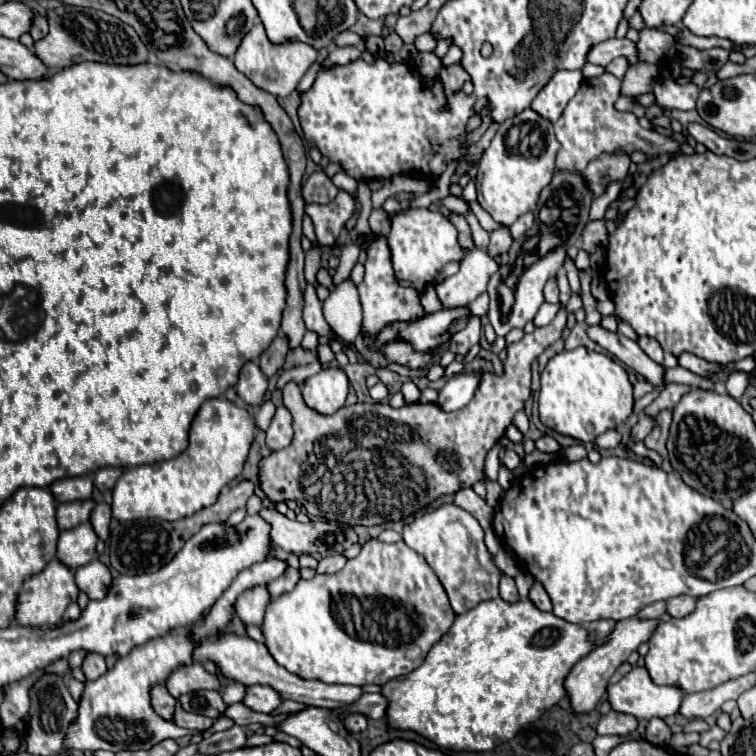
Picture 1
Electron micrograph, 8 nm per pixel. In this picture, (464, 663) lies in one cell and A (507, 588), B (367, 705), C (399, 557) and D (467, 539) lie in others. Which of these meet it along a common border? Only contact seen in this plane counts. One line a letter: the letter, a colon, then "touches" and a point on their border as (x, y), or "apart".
A: touches (508, 600)
B: touches (387, 703)
C: touches (425, 656)
D: touches (477, 604)

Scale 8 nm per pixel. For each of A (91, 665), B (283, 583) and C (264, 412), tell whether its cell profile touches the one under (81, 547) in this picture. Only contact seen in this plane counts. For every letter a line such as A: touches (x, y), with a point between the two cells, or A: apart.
A: apart
B: apart
C: apart

